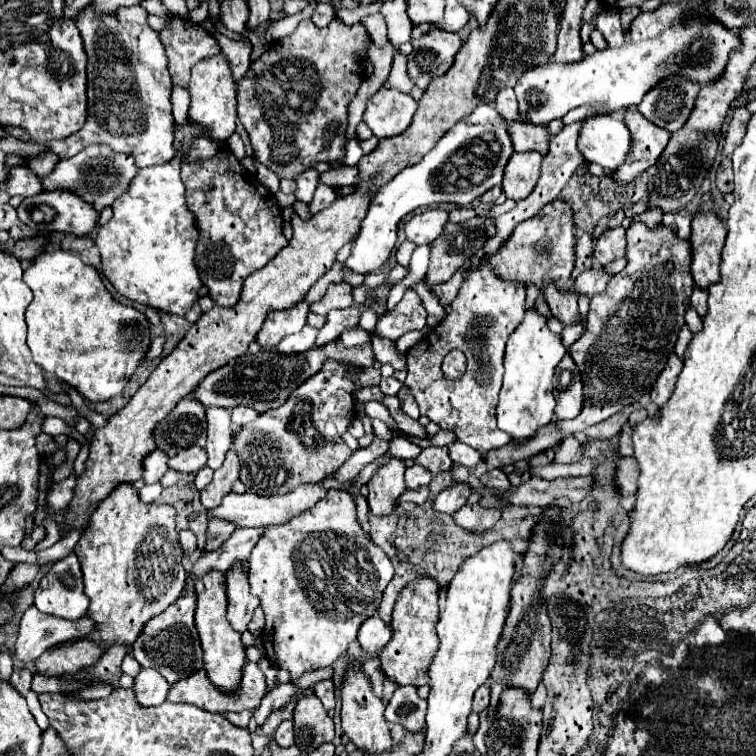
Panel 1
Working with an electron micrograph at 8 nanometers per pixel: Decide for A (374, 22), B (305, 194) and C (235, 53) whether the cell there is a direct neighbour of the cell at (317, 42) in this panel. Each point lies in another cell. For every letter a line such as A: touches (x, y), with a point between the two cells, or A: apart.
A: touches (367, 32)
B: touches (304, 171)
C: touches (245, 73)

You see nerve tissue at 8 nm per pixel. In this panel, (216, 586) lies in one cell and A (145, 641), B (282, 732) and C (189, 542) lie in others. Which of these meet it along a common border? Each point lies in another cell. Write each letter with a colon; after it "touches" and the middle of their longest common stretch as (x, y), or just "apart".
A: touches (196, 629)
B: apart
C: apart

